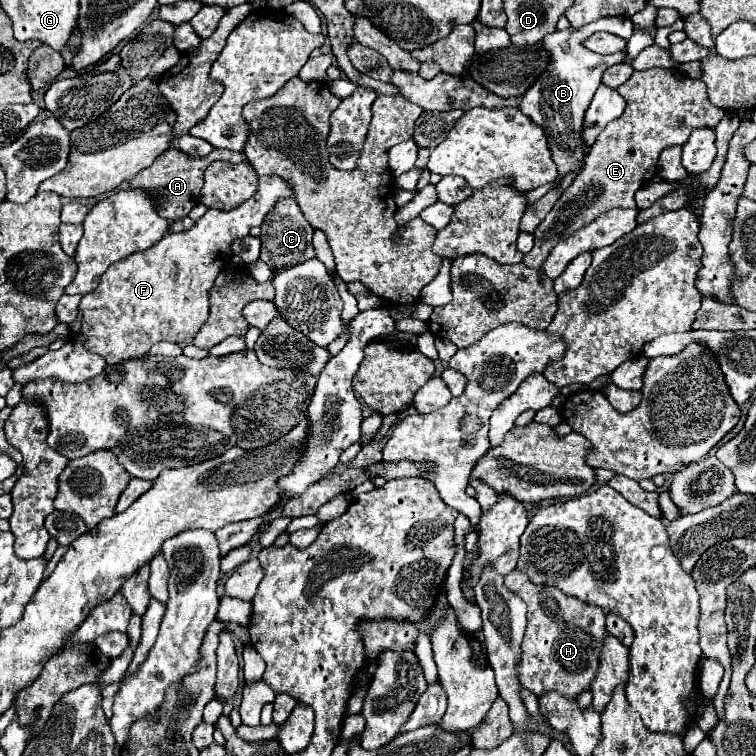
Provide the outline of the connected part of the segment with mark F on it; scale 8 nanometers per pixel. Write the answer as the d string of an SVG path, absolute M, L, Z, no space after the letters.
M260 177L258 191L248 201L244 201L240 207L232 211L220 211L220 209L208 209L202 219L194 223L194 227L182 231L182 233L166 233L162 241L158 241L154 247L132 253L130 257L114 263L108 267L104 277L100 277L100 283L94 291L86 293L80 301L80 341L86 345L88 351L104 357L110 365L122 363L126 359L142 357L150 351L150 347L158 341L172 341L178 345L192 343L194 335L202 327L202 321L208 317L208 289L214 285L220 267L224 267L232 259L230 243L238 237L246 237L252 227L262 225L266 213L276 205L278 197L290 197L292 187L282 177Z

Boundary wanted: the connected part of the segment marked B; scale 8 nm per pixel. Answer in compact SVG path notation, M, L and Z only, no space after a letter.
M607 16L594 21L594 23L588 23L580 29L570 27L564 31L554 31L548 37L544 37L544 41L542 41L544 49L550 53L552 61L550 61L546 73L542 73L538 77L538 81L522 97L520 111L524 111L524 115L528 115L534 123L538 123L544 129L544 133L548 137L548 147L552 151L552 161L556 163L560 177L556 177L556 181L552 181L550 185L544 185L544 187L530 191L528 203L534 203L540 197L544 197L554 185L558 185L558 181L562 181L562 177L566 177L566 173L570 173L570 169L582 167L582 161L586 157L586 151L584 151L586 145L580 137L584 113L586 113L586 109L588 109L588 105L590 105L590 101L592 101L592 97L602 81L602 73L608 67L626 61L625 50L614 53L614 55L598 55L598 53L588 51L582 45L582 41L586 37L599 31L606 31L626 40L633 33L633 24L629 18Z

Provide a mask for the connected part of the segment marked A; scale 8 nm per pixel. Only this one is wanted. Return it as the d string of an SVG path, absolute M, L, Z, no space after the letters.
M170 147L166 153L162 153L154 165L150 169L140 171L132 181L130 187L132 189L146 189L148 193L152 193L152 199L156 203L158 213L166 219L166 221L178 221L182 217L186 217L190 213L190 209L200 201L200 189L204 183L204 171L212 161L246 161L244 153L234 153L234 151L222 151L222 149L214 149L210 155L202 157L202 159L192 159L186 153L182 153L176 147Z

